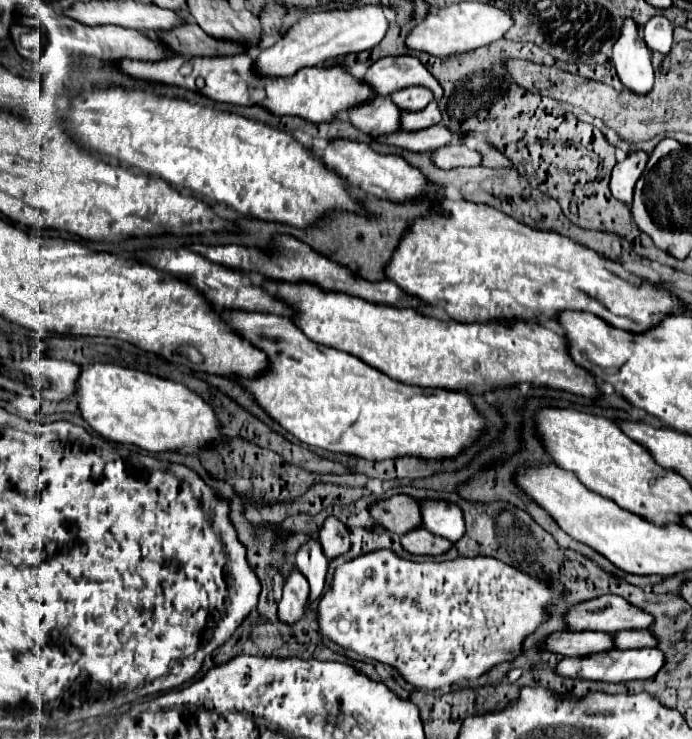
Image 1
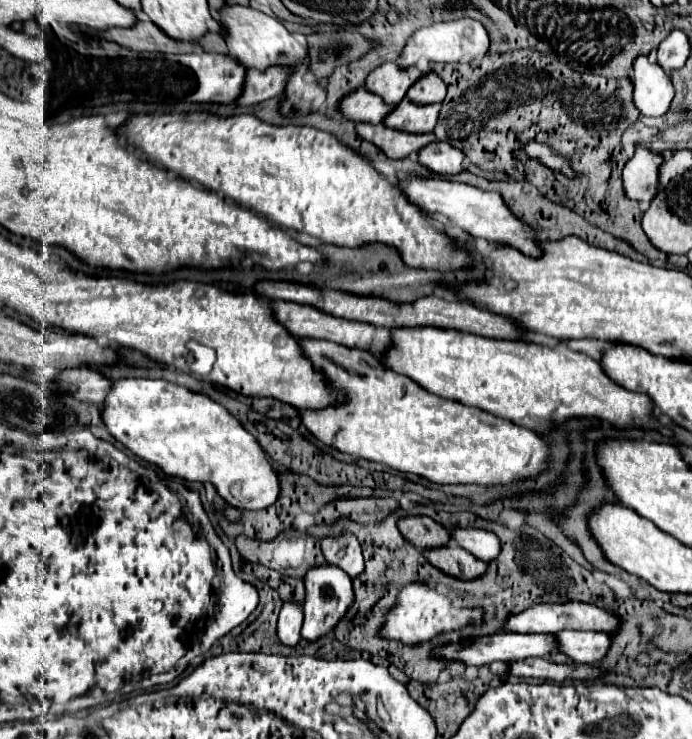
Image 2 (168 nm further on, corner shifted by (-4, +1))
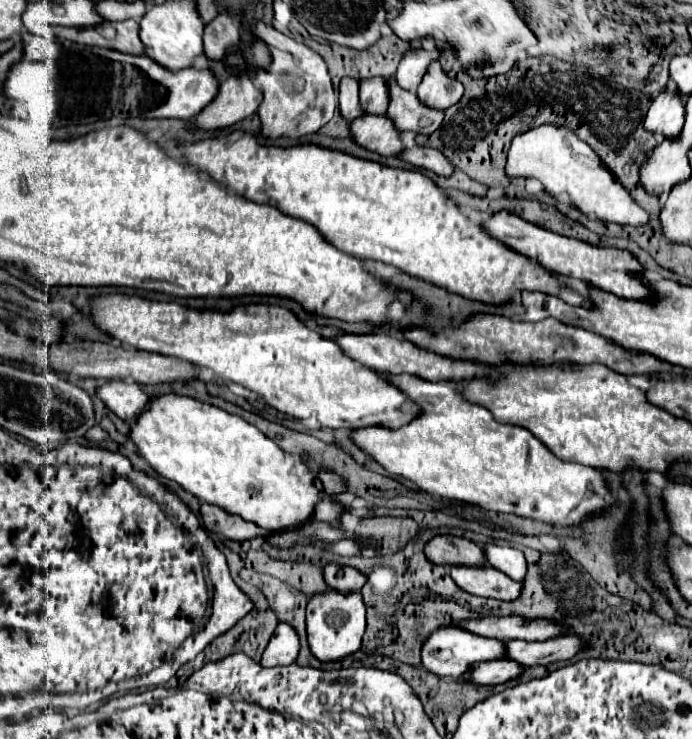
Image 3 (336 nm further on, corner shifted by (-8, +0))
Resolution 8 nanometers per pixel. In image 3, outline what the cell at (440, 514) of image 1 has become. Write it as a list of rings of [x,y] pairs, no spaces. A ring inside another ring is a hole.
[[[485,544],[483,550],[487,552],[487,562],[489,566],[501,570],[509,578],[523,582],[527,574],[527,560],[521,550],[509,548],[509,546],[495,546],[495,544]]]

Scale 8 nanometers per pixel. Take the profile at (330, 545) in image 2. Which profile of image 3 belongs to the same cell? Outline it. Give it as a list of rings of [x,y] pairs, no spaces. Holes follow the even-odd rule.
[[[327,564],[323,570],[323,578],[327,588],[339,592],[339,594],[351,594],[359,592],[365,584],[365,576],[359,574],[355,568],[343,568],[337,564]]]

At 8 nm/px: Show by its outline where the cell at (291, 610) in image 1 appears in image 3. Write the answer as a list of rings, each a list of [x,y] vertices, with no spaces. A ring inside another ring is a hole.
[[[281,622],[275,630],[275,634],[271,636],[265,652],[263,652],[263,658],[261,658],[261,666],[287,666],[287,664],[293,664],[295,658],[299,654],[299,636],[297,632]]]

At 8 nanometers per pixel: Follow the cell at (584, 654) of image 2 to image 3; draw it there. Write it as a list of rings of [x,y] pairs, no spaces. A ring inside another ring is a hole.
[[[549,638],[545,642],[509,640],[509,642],[505,642],[503,658],[519,662],[521,666],[551,664],[557,660],[573,658],[581,650],[577,646],[577,642],[579,642],[579,638]]]

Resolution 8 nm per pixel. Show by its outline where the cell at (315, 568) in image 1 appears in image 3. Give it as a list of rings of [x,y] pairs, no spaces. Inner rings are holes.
[[[329,590],[327,594],[315,594],[307,604],[307,640],[311,654],[321,662],[337,662],[361,648],[365,634],[365,604],[361,594],[341,596]]]

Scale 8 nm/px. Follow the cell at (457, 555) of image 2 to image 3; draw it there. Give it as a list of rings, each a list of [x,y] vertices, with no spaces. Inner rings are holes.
[[[451,566],[449,570],[455,584],[473,596],[495,598],[495,600],[505,600],[505,602],[513,602],[521,596],[523,584],[511,580],[507,574],[491,566],[483,566],[483,568]]]

